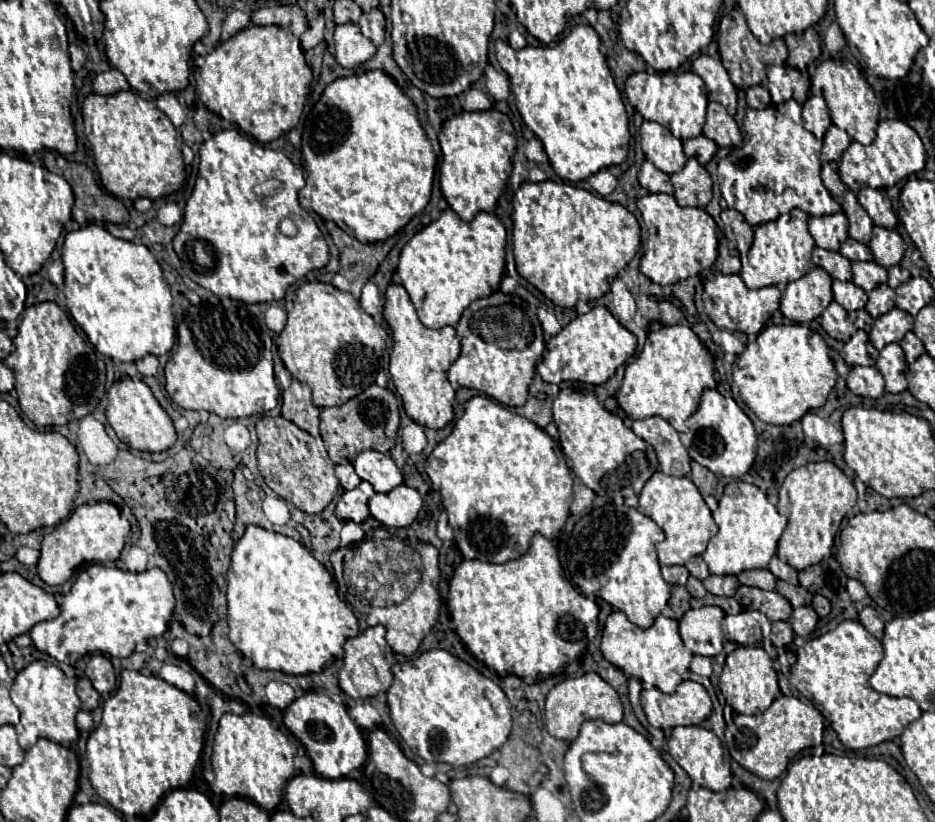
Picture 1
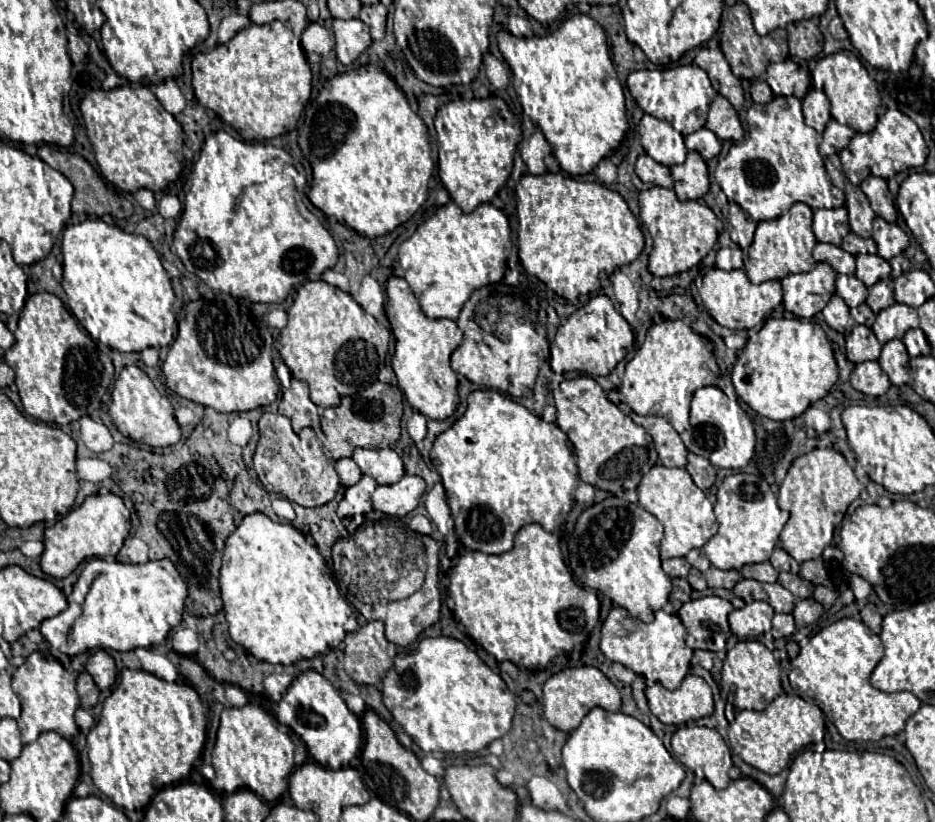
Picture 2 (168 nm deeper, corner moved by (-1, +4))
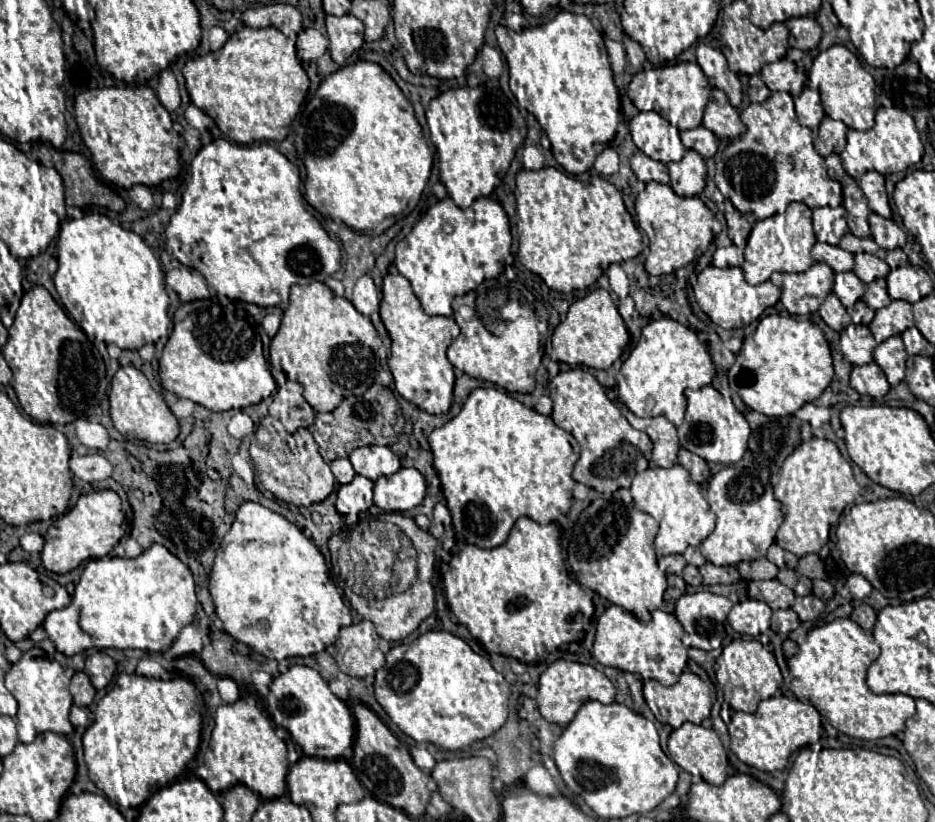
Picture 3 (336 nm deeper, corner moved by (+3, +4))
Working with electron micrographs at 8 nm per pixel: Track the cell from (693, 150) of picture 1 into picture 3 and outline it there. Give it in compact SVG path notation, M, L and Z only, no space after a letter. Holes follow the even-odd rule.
M703 125L695 127L695 129L687 129L681 131L681 141L687 149L695 149L697 153L701 153L705 159L713 157L717 151L717 137Z

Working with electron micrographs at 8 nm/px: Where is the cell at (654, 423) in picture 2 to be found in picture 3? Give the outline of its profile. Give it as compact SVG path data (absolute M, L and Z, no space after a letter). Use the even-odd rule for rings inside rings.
M621 405L621 411L635 429L645 431L651 437L653 463L657 467L673 467L677 463L677 451L679 451L675 425L665 417L637 417L625 405Z

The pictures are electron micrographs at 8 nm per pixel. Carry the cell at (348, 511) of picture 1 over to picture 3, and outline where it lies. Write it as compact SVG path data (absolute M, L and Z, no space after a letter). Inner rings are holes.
M355 475L355 479L349 485L339 487L337 495L337 511L341 515L357 515L373 505L373 481Z

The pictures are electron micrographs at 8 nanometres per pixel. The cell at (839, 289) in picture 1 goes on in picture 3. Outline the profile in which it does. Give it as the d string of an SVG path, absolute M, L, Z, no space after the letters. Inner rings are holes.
M853 271L847 273L837 273L835 275L835 285L833 293L839 297L839 301L845 307L851 307L855 301L859 301L865 293L865 285L859 281L859 277Z

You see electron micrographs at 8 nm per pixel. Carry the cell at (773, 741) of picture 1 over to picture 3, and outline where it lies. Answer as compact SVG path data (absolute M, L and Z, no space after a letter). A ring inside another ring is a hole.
M777 695L759 703L755 713L735 712L729 723L731 751L749 767L759 771L783 771L791 753L801 747L819 743L821 738L821 715L811 703Z

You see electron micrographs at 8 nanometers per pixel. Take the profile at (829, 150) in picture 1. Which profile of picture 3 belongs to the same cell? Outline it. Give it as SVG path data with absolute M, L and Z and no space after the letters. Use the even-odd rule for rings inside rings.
M825 117L819 126L819 135L815 139L815 149L821 157L827 157L831 153L841 153L845 149L845 135L847 125L841 121L835 121L831 117Z

